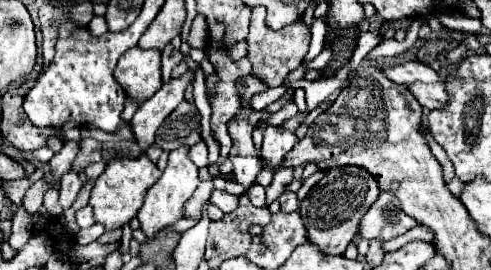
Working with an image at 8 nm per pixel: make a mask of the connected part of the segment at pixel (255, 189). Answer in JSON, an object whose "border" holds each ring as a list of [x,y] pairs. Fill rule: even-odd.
{"border":[[[260,184],[252,186],[246,194],[250,196],[250,202],[252,202],[254,206],[258,206],[258,208],[266,208],[266,206],[268,206],[268,204],[266,204],[266,190],[264,190]]]}

